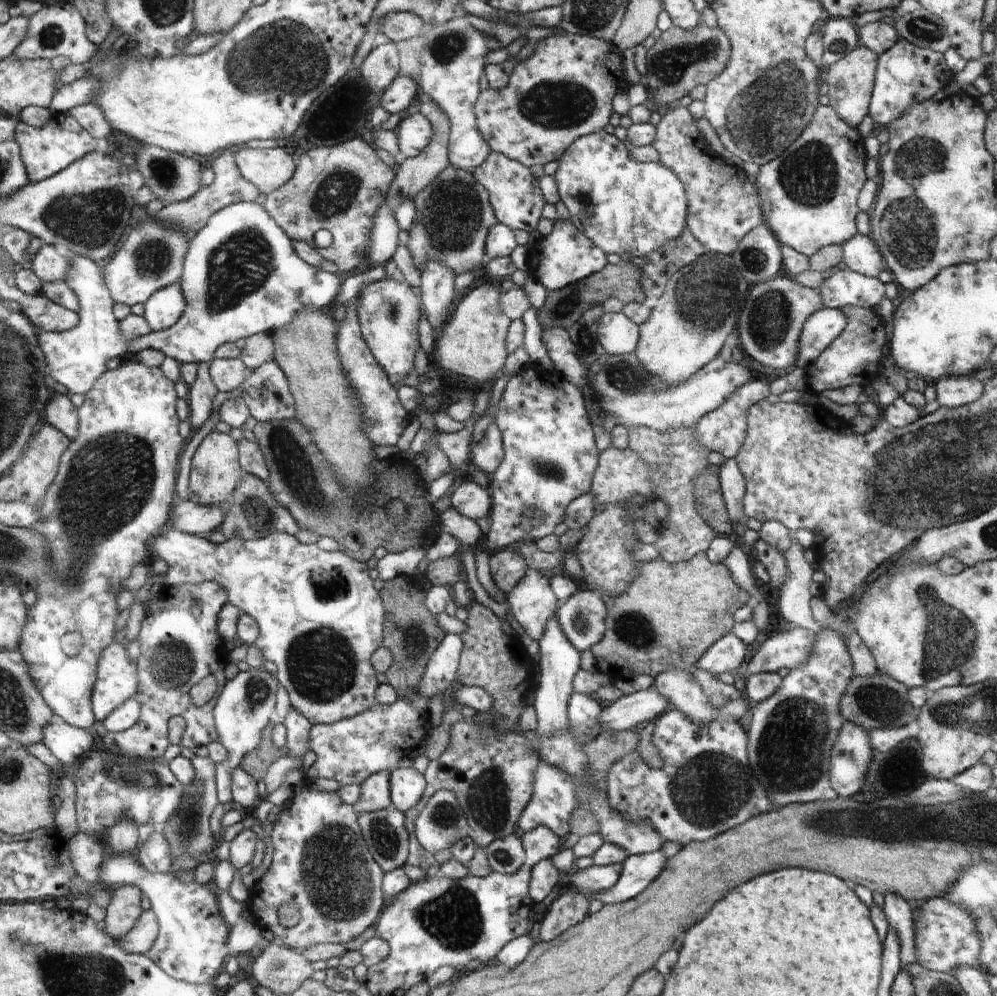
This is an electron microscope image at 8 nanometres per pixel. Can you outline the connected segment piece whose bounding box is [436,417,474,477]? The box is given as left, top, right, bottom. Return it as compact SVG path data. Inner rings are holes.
M470 417L466 420L466 426L462 430L452 434L438 434L436 436L436 444L440 446L440 450L446 455L451 466L456 470L460 477L464 475L471 460L470 453L470 437L474 428L474 420Z

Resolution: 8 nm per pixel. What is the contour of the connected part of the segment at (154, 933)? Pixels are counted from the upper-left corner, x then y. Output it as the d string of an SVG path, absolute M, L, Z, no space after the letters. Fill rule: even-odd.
M153 909L146 910L138 920L138 926L120 944L128 952L147 955L154 948L161 930L158 914Z

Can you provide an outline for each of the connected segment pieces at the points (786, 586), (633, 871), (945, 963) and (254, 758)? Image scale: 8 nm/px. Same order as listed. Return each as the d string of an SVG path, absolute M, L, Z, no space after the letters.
M790 532L790 546L784 553L786 560L786 570L788 576L780 584L780 615L792 626L804 627L811 633L820 634L827 630L821 628L820 624L812 616L810 608L810 582L814 569L804 559L805 554L802 546L798 544L796 536Z
M661 850L651 852L648 855L628 855L623 862L622 873L614 888L604 892L592 892L583 894L589 900L600 900L603 904L622 902L628 898L638 896L657 876L669 858Z
M945 896L928 899L920 903L920 908L913 910L913 924L917 963L920 966L951 975L960 967L980 967L981 935L977 929L977 920L964 906L946 900Z
M273 719L262 732L262 740L260 744L246 753L242 759L242 768L255 778L257 781L264 779L268 768L278 760L278 758L287 756L287 748L276 748L276 744L272 740L272 728L274 728L275 719Z

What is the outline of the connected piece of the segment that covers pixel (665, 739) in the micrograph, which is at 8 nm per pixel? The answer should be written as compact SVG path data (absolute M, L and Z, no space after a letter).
M669 707L655 720L652 744L656 746L660 758L664 760L663 768L650 768L640 756L638 749L620 758L610 768L605 795L609 799L610 808L618 812L622 820L629 820L636 824L647 821L652 828L661 833L664 842L677 842L686 846L690 842L713 839L744 824L746 818L758 816L774 808L774 804L764 794L765 786L760 780L756 780L752 770L748 770L748 758L746 758L748 740L746 740L746 732L740 728L738 722L730 722L728 718L728 720L708 722L708 724L696 724L685 713Z

